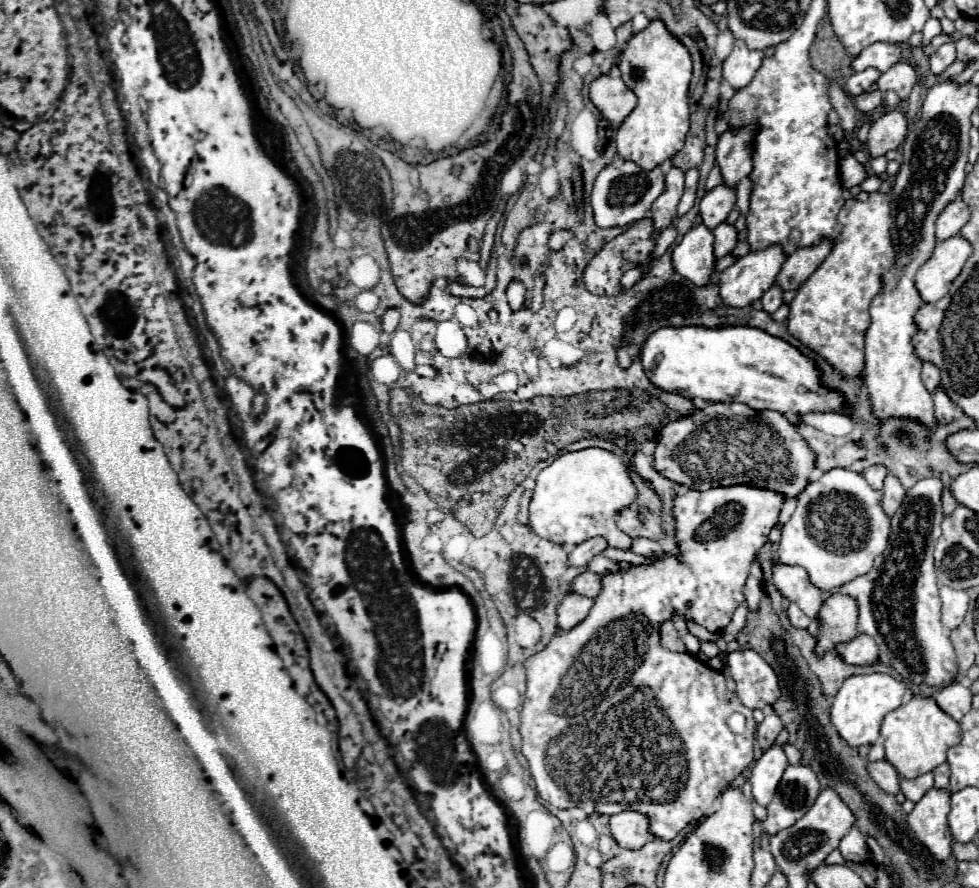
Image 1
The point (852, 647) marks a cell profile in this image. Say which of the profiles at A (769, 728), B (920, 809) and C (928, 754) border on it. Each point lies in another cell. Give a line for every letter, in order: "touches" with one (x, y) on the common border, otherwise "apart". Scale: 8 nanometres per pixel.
A: apart
B: apart
C: apart

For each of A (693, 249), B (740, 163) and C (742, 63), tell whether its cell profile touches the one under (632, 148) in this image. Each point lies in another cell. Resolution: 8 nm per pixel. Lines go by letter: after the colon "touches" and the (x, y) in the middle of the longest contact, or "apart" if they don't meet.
A: apart
B: apart
C: apart

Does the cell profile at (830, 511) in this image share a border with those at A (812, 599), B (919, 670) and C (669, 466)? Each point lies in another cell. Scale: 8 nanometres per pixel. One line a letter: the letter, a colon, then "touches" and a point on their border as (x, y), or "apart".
A: touches (805, 571)
B: touches (873, 561)
C: touches (803, 488)

